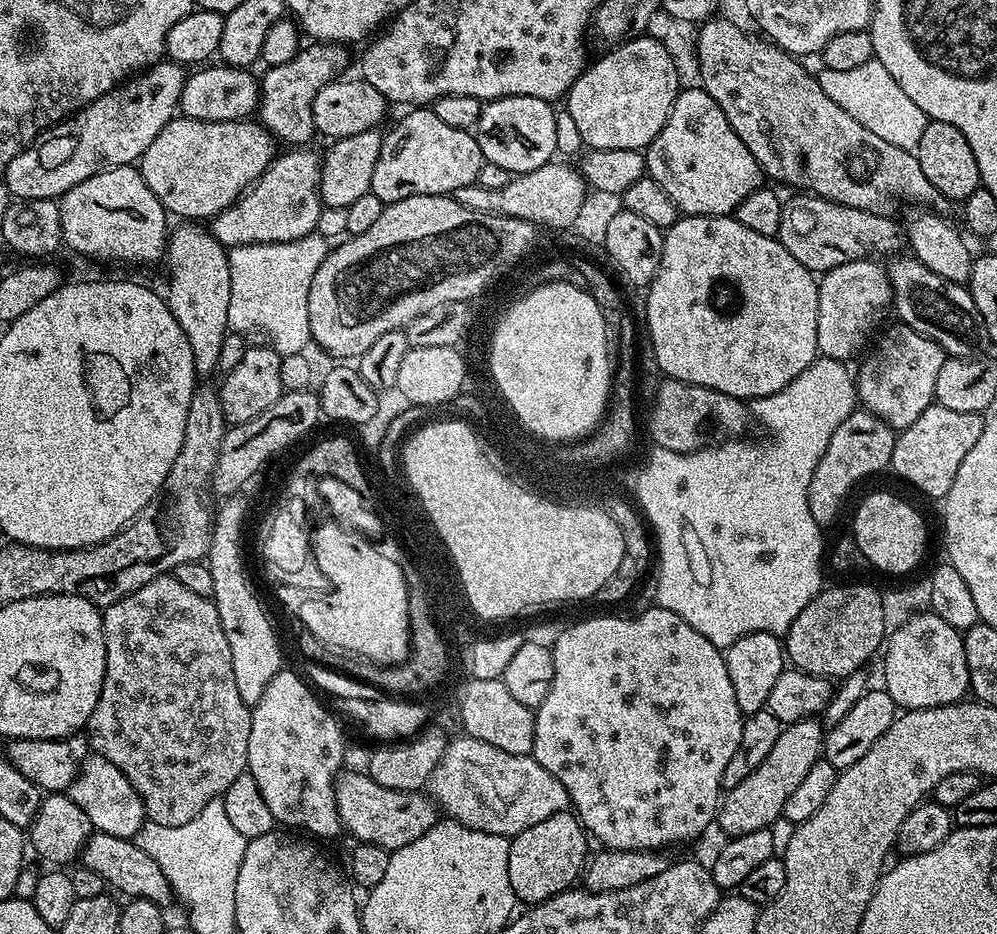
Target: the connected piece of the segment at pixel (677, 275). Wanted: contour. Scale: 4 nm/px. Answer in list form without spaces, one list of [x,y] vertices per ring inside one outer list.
[[[681,215],[664,232],[664,245],[662,246],[662,258],[656,271],[655,278],[647,285],[648,301],[644,304],[644,316],[648,319],[648,336],[652,339],[652,352],[656,355],[656,364],[664,371],[665,377],[681,380],[694,386],[702,386],[710,390],[718,390],[722,394],[730,394],[734,398],[751,402],[759,396],[778,394],[806,366],[810,366],[818,353],[818,280],[806,266],[802,266],[797,258],[794,258],[785,246],[780,244],[777,237],[758,234],[758,230],[750,230],[750,226],[742,226],[735,215],[726,216],[686,216]]]

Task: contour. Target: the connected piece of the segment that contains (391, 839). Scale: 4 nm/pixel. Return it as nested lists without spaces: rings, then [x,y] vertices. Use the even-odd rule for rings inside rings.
[[[367,771],[347,772],[336,778],[336,809],[341,829],[349,832],[353,841],[395,850],[410,846],[410,842],[422,838],[422,834],[438,822],[438,809],[423,791],[386,790],[386,786],[378,786]]]

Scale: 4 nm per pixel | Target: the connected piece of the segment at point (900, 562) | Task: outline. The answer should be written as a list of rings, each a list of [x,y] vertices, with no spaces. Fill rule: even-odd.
[[[872,492],[856,508],[850,535],[858,542],[858,550],[866,554],[869,565],[880,572],[900,576],[912,572],[920,564],[928,548],[928,528],[924,516],[908,500],[892,492]]]

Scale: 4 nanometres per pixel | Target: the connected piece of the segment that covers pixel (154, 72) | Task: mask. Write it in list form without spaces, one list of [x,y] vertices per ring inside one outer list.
[[[157,62],[135,73],[97,100],[85,104],[80,111],[41,132],[6,166],[3,184],[18,200],[56,200],[78,186],[78,182],[107,168],[135,165],[146,146],[158,138],[162,126],[177,115],[185,79],[185,65],[173,62]]]

